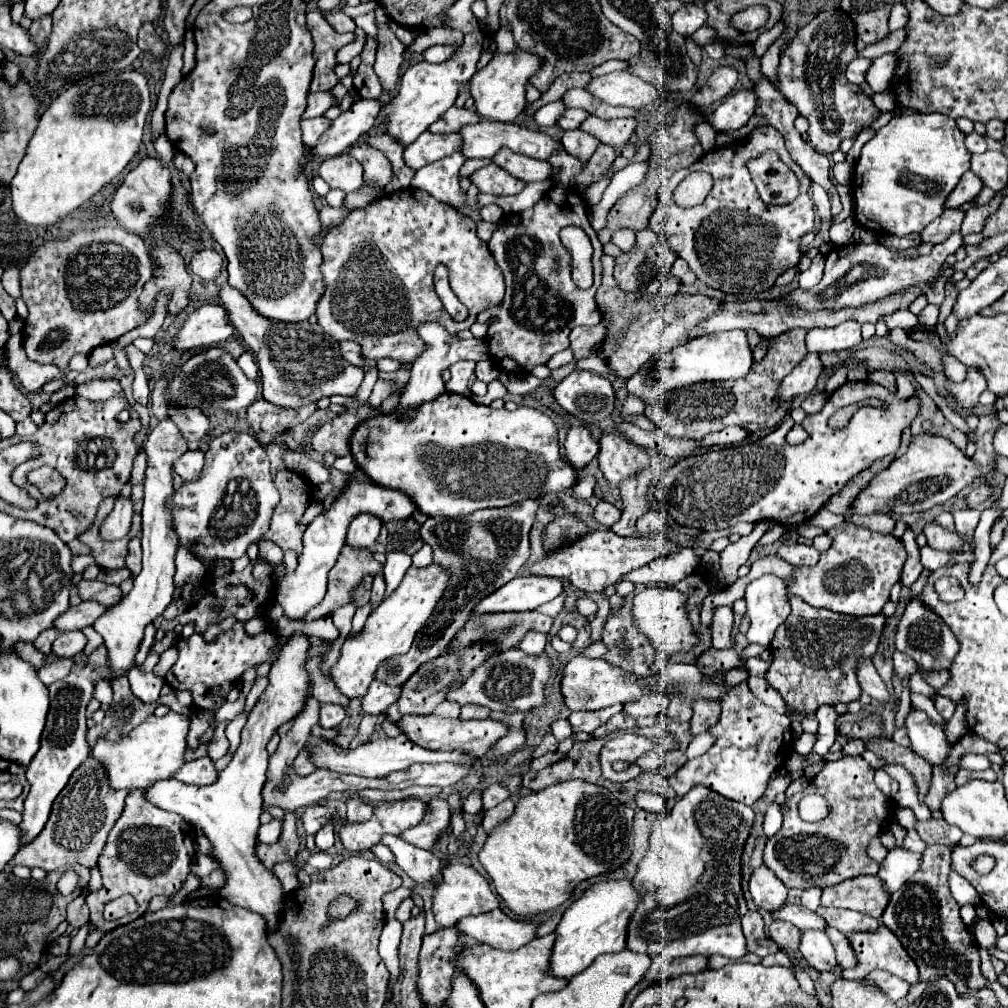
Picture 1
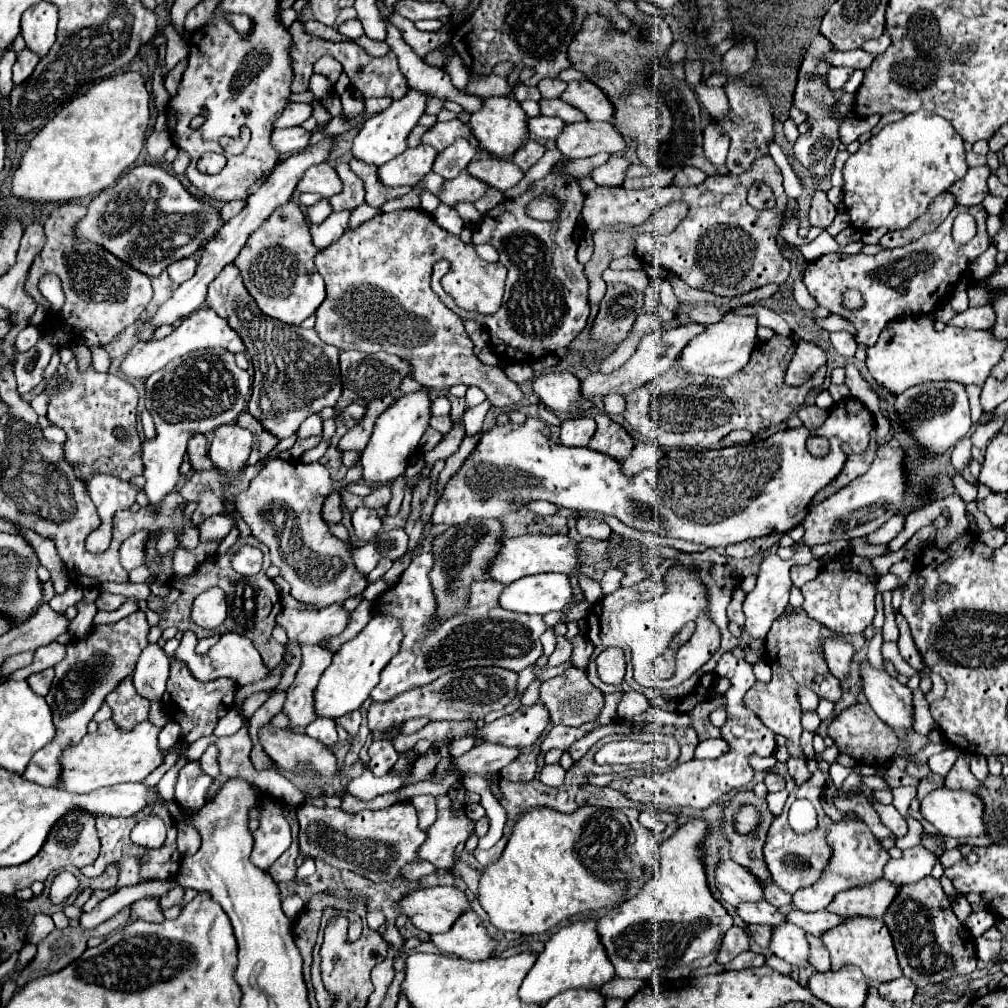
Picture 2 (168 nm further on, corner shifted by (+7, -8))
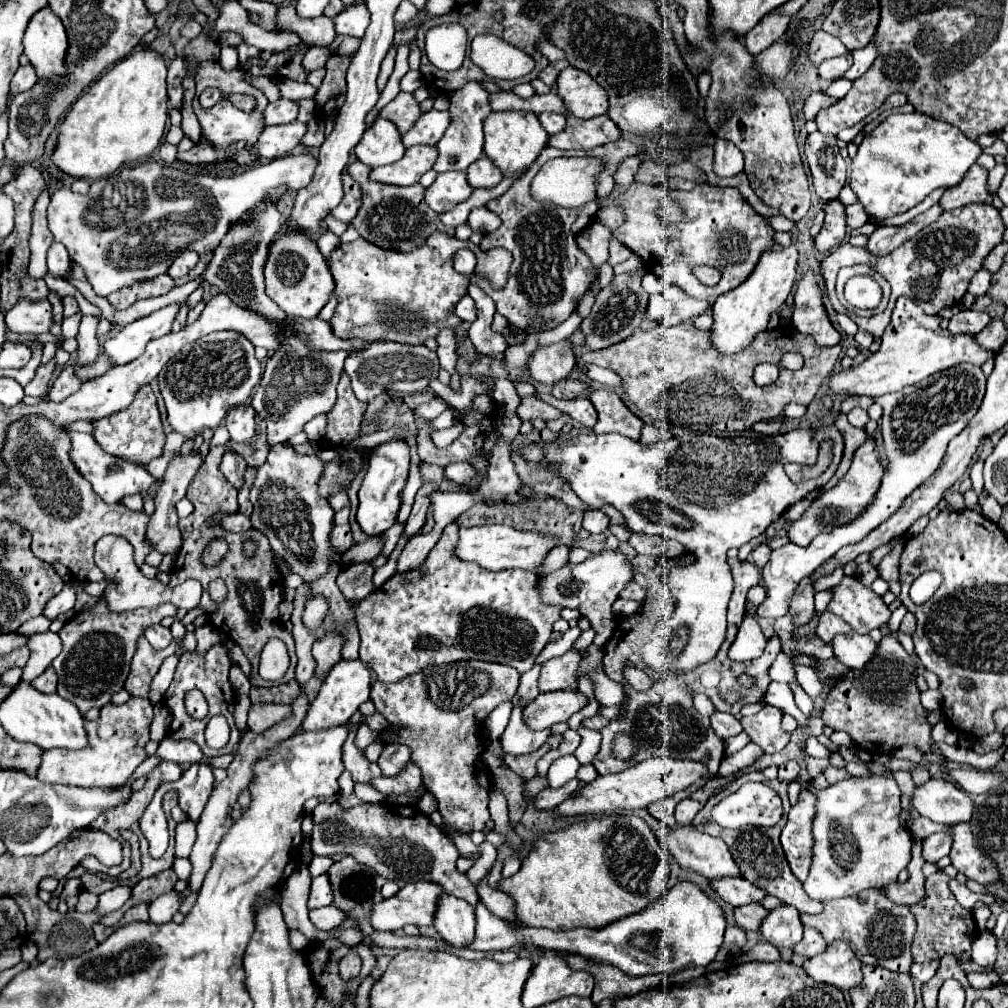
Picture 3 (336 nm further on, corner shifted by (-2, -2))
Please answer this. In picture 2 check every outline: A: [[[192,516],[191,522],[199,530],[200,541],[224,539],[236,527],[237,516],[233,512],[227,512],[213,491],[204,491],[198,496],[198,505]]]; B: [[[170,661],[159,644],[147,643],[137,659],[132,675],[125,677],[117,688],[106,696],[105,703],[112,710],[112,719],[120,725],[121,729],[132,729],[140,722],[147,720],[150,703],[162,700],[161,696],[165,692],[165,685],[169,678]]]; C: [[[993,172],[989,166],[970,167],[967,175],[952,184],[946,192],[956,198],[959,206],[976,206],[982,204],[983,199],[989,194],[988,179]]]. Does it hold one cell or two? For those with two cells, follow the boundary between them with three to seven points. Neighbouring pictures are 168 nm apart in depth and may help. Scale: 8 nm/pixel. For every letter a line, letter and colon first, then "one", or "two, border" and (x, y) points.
A: two, border (227, 512), (210, 516), (197, 528)
B: two, border (132, 675), (135, 690), (150, 702)
C: one

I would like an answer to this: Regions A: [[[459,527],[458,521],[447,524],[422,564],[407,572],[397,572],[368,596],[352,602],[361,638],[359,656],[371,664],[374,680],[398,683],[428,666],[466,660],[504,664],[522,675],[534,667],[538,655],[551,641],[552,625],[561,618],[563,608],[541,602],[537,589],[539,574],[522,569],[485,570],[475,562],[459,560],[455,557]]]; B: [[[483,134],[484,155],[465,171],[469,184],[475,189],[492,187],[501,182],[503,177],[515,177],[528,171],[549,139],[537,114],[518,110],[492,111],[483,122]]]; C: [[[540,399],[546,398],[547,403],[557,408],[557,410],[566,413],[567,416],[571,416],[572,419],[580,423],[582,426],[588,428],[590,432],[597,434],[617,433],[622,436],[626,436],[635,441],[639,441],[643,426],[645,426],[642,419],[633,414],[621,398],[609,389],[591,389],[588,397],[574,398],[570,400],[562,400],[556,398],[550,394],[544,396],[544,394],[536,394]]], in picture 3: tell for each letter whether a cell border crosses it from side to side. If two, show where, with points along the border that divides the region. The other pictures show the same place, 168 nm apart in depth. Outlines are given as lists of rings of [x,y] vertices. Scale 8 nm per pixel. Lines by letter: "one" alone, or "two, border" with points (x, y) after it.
A: one
B: two, border (484, 154), (502, 172), (503, 176)
C: two, border (588, 397), (597, 413), (596, 422), (589, 429)

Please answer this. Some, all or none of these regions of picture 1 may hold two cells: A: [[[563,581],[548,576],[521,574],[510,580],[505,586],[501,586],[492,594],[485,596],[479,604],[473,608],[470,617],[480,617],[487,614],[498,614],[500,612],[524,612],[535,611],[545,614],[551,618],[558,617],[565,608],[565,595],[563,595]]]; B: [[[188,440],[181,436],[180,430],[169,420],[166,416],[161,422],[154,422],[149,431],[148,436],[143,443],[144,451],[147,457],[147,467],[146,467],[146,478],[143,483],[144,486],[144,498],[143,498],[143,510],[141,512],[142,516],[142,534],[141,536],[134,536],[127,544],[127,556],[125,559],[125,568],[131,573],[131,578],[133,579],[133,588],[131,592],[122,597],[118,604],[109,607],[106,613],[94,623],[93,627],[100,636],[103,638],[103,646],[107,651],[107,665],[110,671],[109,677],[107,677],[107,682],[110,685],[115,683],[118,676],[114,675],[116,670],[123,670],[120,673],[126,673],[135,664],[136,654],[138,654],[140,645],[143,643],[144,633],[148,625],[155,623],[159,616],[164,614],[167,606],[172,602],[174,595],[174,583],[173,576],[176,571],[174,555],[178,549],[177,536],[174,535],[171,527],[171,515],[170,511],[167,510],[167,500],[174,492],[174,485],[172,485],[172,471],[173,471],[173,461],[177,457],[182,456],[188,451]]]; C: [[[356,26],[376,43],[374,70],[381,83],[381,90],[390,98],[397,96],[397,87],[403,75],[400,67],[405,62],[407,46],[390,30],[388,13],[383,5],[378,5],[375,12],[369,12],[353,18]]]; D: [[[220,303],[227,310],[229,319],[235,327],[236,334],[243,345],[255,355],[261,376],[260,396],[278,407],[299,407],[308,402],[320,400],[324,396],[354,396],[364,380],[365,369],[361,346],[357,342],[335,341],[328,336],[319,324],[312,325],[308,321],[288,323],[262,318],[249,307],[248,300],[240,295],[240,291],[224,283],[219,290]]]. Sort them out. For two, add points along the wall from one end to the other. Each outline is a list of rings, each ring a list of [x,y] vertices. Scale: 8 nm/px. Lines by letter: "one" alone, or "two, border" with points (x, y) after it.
A: two, border (562, 594), (560, 593), (556, 597), (541, 603), (535, 610)
B: two, border (140, 536), (142, 551), (140, 570), (132, 578)
C: two, border (375, 12), (375, 20), (378, 27), (376, 43)
D: two, border (339, 341), (340, 354), (350, 363), (363, 368)

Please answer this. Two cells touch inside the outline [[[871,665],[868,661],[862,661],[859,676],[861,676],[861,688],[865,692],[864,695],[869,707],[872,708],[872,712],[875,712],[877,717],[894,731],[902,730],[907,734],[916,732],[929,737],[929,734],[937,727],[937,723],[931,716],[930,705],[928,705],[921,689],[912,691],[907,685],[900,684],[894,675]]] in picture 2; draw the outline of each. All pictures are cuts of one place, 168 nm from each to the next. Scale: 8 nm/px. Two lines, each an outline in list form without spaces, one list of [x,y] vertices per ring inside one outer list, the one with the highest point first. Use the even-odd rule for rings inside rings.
[[[862,661],[859,676],[861,688],[872,712],[893,730],[907,734],[914,732],[913,691],[899,683],[894,675],[874,668],[868,661]]]
[[[916,689],[912,693],[914,705],[914,732],[928,736],[935,730],[937,723],[933,716],[931,716],[930,705],[926,701],[925,695],[921,689]]]

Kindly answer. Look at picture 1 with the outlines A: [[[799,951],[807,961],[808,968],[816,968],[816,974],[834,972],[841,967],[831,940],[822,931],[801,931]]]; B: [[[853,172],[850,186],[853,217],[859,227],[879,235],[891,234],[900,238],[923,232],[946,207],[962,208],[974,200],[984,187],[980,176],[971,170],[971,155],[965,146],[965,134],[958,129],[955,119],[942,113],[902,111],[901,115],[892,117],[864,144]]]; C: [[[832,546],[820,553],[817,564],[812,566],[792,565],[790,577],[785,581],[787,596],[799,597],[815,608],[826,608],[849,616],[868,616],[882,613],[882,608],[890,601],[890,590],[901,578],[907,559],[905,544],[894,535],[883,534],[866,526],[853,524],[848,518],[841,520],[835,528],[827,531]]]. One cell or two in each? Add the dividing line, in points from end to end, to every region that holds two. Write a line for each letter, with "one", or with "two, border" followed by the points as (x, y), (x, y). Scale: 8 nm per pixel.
A: one
B: two, border (970, 170), (959, 179), (955, 188), (947, 196), (946, 206)
C: one

